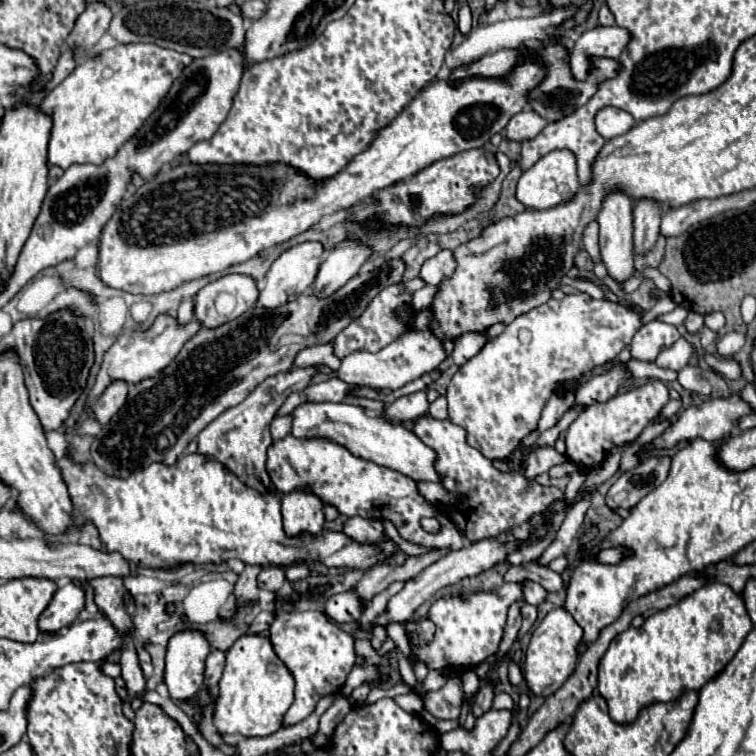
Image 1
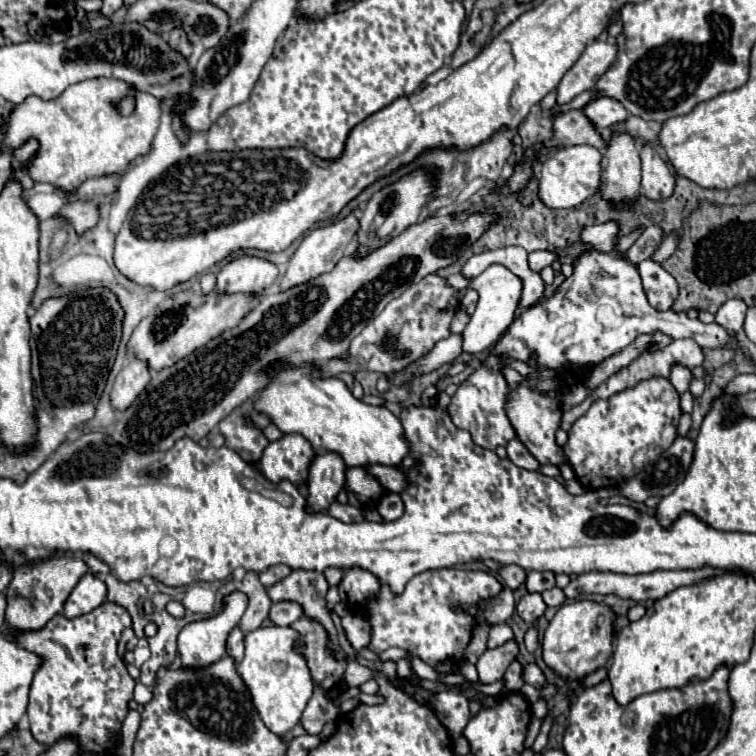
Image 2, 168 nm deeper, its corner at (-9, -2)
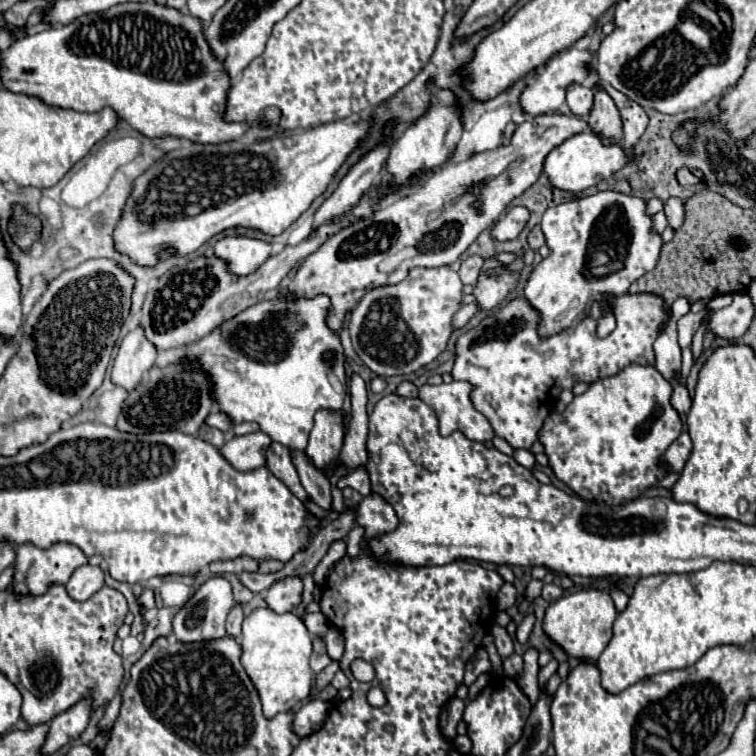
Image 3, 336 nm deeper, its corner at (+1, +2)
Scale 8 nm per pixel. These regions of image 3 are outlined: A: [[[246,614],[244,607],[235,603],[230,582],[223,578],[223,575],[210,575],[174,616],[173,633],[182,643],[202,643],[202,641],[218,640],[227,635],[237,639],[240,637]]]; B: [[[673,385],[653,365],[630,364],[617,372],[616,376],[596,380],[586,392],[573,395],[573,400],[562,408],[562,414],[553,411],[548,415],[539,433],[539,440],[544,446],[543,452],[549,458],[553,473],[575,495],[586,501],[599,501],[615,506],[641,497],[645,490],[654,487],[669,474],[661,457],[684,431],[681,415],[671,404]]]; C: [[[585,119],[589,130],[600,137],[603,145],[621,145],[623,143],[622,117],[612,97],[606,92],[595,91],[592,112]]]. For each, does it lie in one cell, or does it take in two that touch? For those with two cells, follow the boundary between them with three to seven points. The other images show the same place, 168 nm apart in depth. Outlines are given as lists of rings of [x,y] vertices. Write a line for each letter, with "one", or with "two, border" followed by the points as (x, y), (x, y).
A: two, border (235, 603), (227, 613), (224, 623), (226, 635)
B: one
C: one

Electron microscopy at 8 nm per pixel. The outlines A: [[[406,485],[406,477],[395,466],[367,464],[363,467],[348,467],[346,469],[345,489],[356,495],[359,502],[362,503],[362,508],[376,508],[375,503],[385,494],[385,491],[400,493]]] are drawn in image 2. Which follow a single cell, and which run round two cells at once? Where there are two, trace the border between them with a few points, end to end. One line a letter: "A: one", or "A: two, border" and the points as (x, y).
A: two, border (363, 467), (374, 478), (385, 490)

